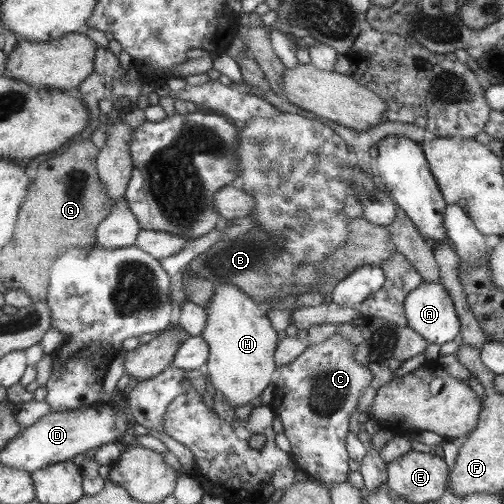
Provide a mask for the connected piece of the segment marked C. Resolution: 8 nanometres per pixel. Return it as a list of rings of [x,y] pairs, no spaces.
[[[338,330],[329,339],[306,346],[297,358],[277,368],[273,397],[268,404],[281,421],[294,464],[323,485],[337,485],[347,478],[347,422],[357,398],[373,379],[371,371],[355,361],[354,352],[355,345],[348,335]]]

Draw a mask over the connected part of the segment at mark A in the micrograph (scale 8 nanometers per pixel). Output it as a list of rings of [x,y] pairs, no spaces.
[[[439,282],[421,283],[413,288],[403,300],[403,312],[407,326],[414,330],[429,344],[445,344],[456,338],[461,328],[458,313],[454,309],[453,300],[446,289]]]

